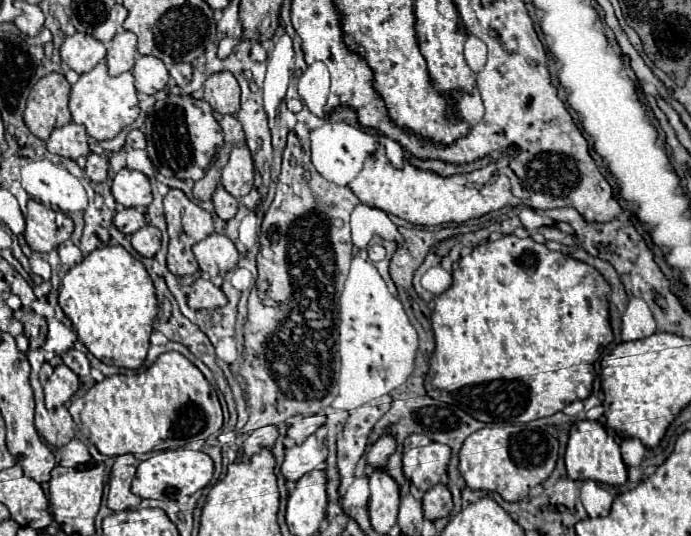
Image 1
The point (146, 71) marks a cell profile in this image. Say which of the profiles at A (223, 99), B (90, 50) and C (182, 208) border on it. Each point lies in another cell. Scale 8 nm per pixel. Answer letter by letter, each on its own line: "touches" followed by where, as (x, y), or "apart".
A: apart
B: apart
C: apart

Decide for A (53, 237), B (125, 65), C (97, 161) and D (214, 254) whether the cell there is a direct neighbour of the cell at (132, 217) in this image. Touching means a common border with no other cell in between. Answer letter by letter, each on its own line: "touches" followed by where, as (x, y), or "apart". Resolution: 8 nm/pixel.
A: apart
B: apart
C: apart
D: apart

